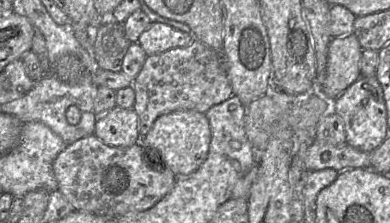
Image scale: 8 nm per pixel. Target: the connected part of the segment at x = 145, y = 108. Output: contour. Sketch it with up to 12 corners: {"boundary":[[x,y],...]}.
{"boundary":[[195,39],[133,80],[140,137],[161,115],[233,95],[221,53]]}

